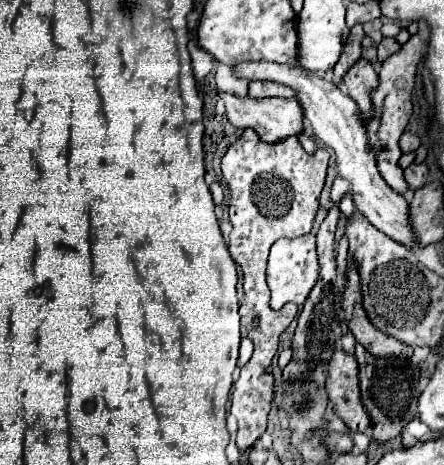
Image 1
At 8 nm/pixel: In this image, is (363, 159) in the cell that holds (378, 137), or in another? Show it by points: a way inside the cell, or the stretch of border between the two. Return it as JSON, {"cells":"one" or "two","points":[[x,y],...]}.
{"cells":"two","points":[[364,121],[369,146],[372,153],[376,156],[379,174],[395,192],[407,196]]}

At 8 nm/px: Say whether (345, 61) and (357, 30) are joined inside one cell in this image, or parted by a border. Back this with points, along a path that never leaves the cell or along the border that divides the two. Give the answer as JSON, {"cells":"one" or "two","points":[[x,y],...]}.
{"cells":"one","points":[[354,46]]}

